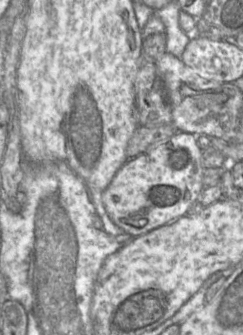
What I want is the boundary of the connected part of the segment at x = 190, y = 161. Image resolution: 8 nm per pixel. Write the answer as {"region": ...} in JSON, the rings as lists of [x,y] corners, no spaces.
{"region":[[[176,132],[168,140],[128,159],[102,191],[111,220],[133,237],[143,235],[186,214],[203,189],[202,150],[194,134]]]}

